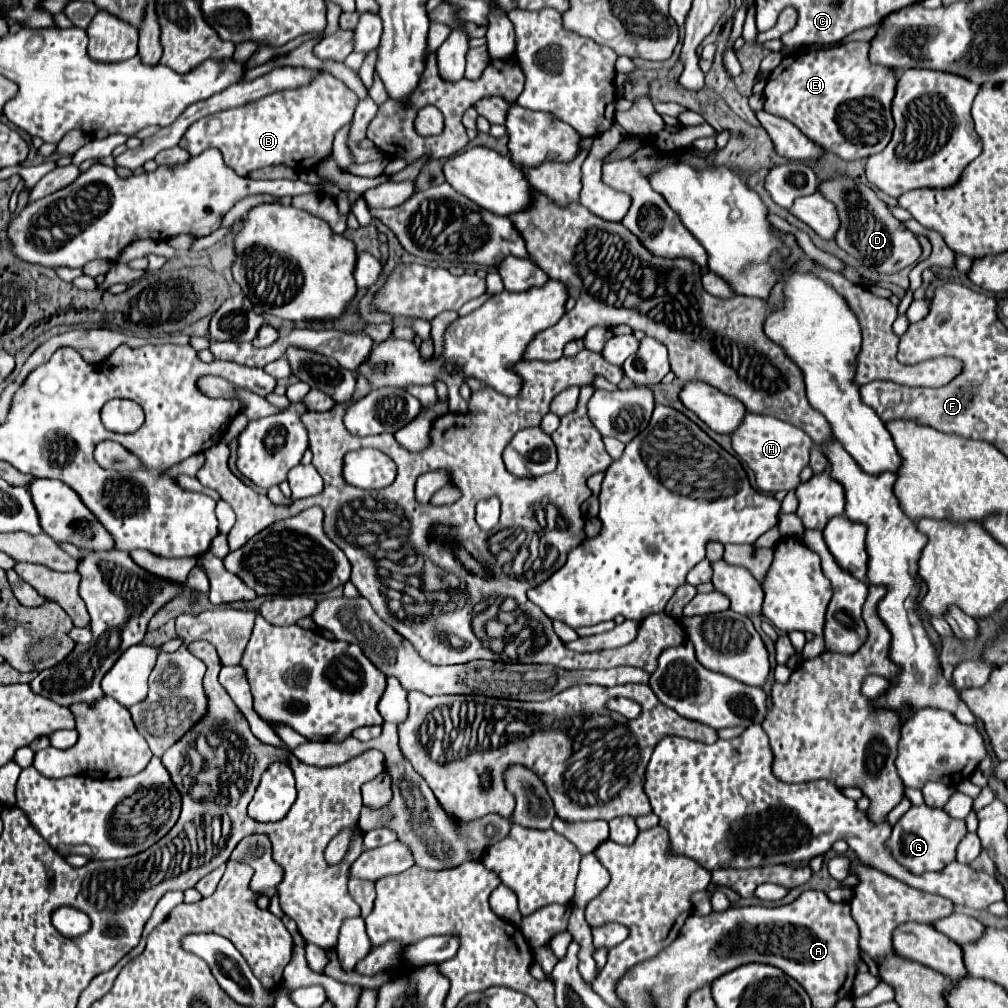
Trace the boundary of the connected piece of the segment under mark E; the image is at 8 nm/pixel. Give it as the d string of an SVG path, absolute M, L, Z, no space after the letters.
M849 42L825 52L795 52L769 74L765 112L795 124L809 140L843 160L861 160L881 152L893 132L891 100L897 78L867 58L869 42Z

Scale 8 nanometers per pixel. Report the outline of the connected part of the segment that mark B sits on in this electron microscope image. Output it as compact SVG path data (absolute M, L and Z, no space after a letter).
M325 72L307 86L273 92L241 108L229 108L197 120L185 132L179 146L191 156L197 156L207 148L219 148L225 164L241 176L273 164L287 164L297 172L313 170L319 162L331 156L335 132L351 120L355 104L355 92L333 74Z

